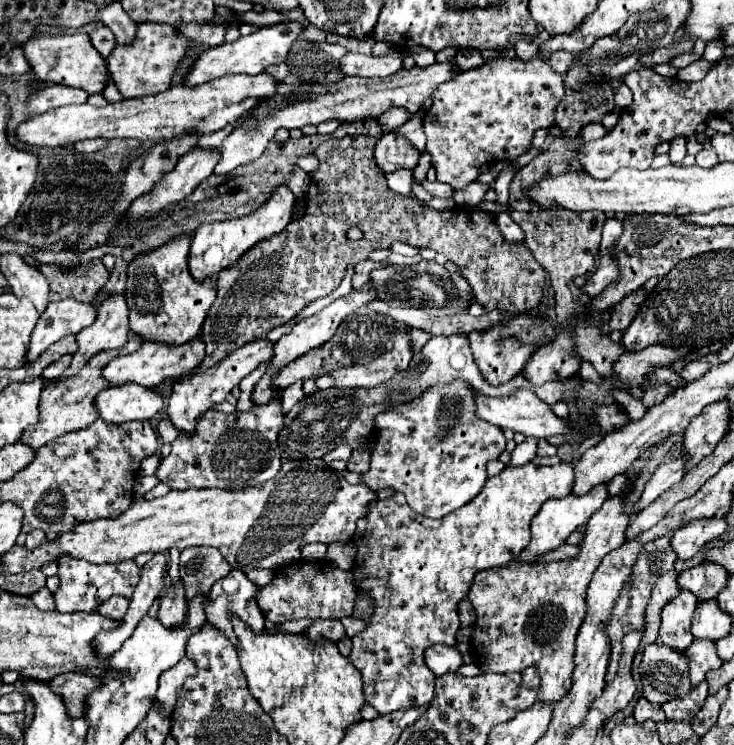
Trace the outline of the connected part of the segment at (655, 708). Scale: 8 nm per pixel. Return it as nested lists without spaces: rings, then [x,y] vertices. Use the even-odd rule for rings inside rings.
[[[640,698],[634,706],[634,718],[636,722],[644,722],[644,720],[654,720],[654,722],[664,722],[666,716],[662,712],[662,708],[658,704],[650,704],[648,700]]]

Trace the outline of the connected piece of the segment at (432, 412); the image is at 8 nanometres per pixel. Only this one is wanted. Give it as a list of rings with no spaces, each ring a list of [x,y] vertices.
[[[452,380],[426,388],[418,398],[380,412],[374,418],[370,450],[370,470],[362,476],[372,490],[392,488],[406,494],[408,504],[422,516],[442,518],[468,504],[486,482],[486,464],[506,450],[506,438],[500,428],[480,420],[476,414],[476,390],[468,380]]]

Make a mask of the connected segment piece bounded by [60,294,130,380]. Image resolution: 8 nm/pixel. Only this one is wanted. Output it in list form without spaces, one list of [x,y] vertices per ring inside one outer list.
[[[120,294],[106,298],[98,306],[96,322],[78,332],[78,350],[74,354],[70,368],[60,376],[60,380],[74,376],[80,370],[80,366],[84,366],[96,352],[108,348],[122,348],[122,344],[128,340],[128,334],[128,306],[124,302],[124,296]]]

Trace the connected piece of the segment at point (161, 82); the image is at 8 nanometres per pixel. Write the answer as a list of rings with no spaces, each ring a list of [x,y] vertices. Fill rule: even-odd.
[[[140,24],[136,40],[126,48],[116,46],[116,50],[110,54],[112,80],[118,86],[120,94],[126,98],[164,92],[172,86],[172,74],[176,70],[176,62],[184,56],[184,52],[190,46],[192,40],[172,30],[168,24]]]

